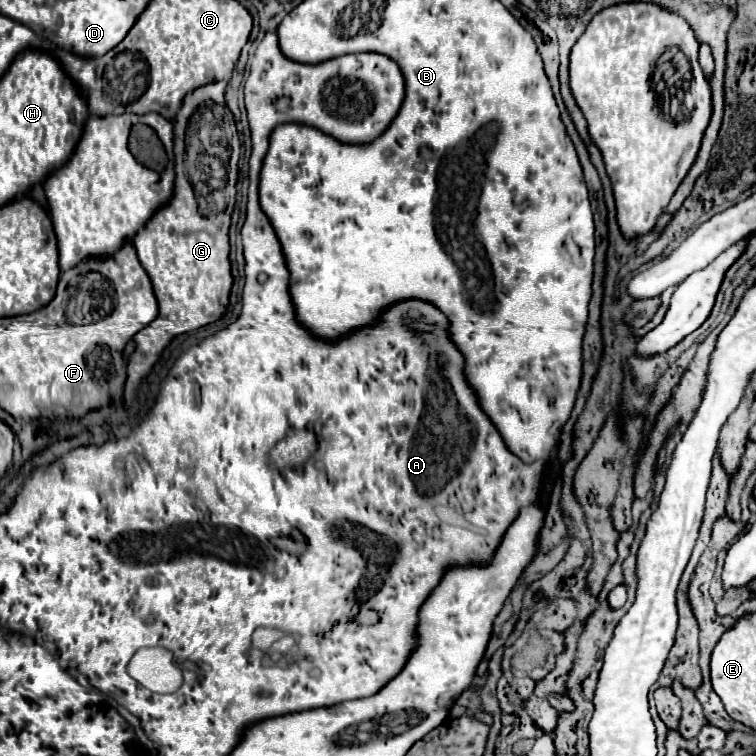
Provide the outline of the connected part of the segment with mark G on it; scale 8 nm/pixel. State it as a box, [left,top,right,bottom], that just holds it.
[124,110,234,402]

